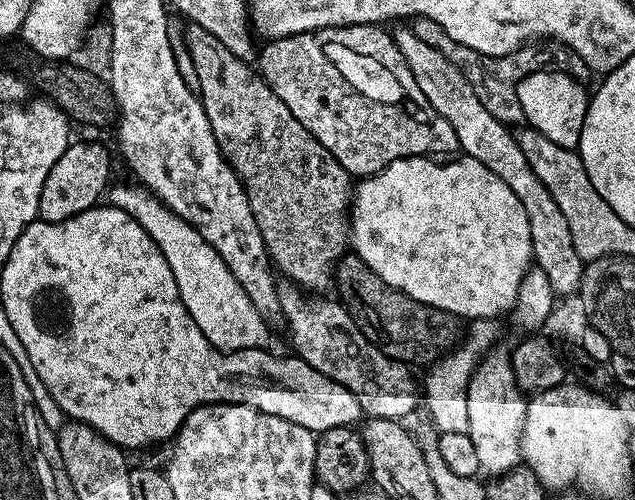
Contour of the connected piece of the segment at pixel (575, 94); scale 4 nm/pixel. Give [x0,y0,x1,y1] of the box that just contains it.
[517,70,589,150]

